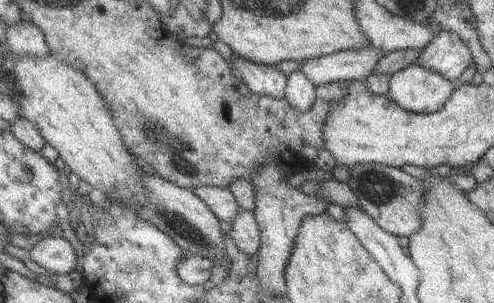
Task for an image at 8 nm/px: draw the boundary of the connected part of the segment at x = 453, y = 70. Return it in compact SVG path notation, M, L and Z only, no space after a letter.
M441 30L426 45L416 63L440 73L449 81L458 82L460 75L472 64L472 53L456 33Z

